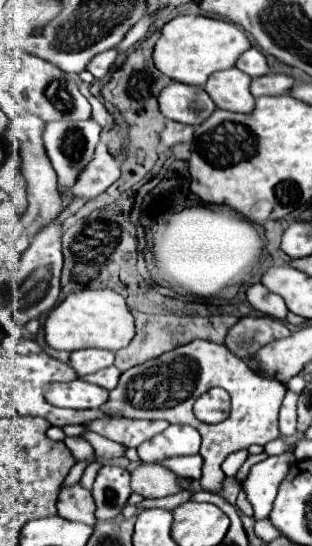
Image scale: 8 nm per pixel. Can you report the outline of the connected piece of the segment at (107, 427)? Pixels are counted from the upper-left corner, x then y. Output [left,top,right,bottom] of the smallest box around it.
[85,417,169,449]

